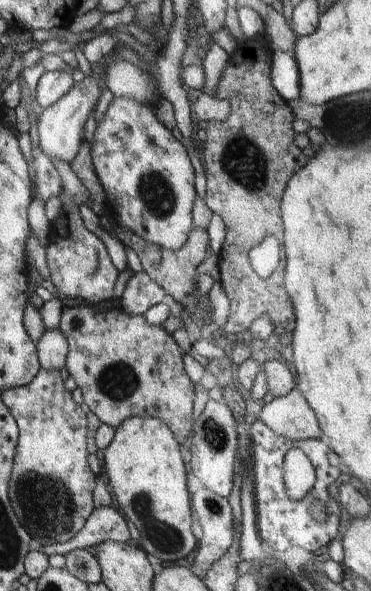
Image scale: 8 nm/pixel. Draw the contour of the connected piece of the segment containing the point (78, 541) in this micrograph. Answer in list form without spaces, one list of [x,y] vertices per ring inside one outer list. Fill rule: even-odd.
[[[114,506],[100,507],[92,510],[92,515],[80,533],[66,543],[59,543],[49,546],[35,545],[35,550],[49,557],[50,555],[66,555],[68,552],[80,548],[94,549],[96,545],[104,541],[118,541],[126,543],[131,538],[126,519],[120,515],[120,511]]]

